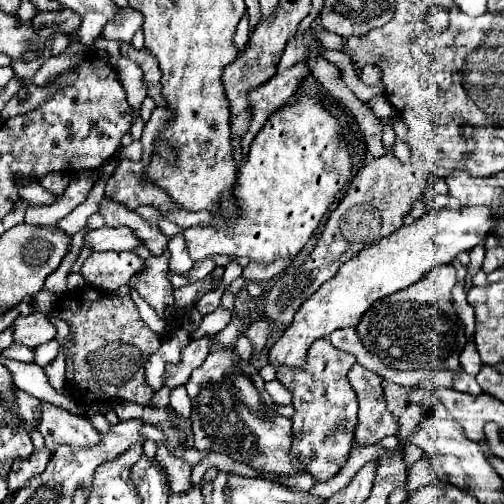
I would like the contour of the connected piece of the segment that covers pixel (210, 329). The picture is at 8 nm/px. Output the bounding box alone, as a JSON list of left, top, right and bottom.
[194,307,234,337]

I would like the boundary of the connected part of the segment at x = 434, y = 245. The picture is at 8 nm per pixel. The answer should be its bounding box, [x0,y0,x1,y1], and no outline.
[270,205,494,367]

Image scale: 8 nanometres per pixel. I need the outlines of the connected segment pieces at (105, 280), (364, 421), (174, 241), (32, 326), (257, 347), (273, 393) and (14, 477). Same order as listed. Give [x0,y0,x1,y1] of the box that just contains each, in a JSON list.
[[78,251,144,293],[348,363,396,445],[170,234,194,275],[14,313,54,349],[246,319,270,353],[266,379,292,405],[8,449,52,493]]

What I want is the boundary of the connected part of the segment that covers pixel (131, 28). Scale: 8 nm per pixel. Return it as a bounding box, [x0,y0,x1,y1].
[102,7,144,43]

